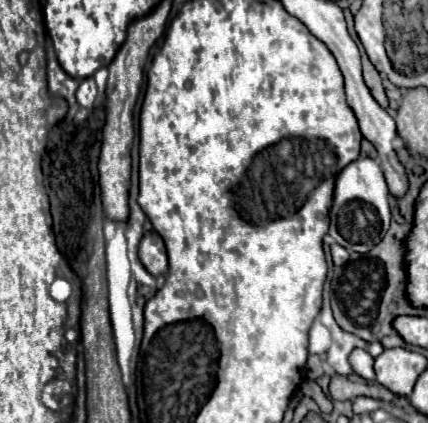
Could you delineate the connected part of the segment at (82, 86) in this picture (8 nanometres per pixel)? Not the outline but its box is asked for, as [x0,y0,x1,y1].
[77,77,97,109]

